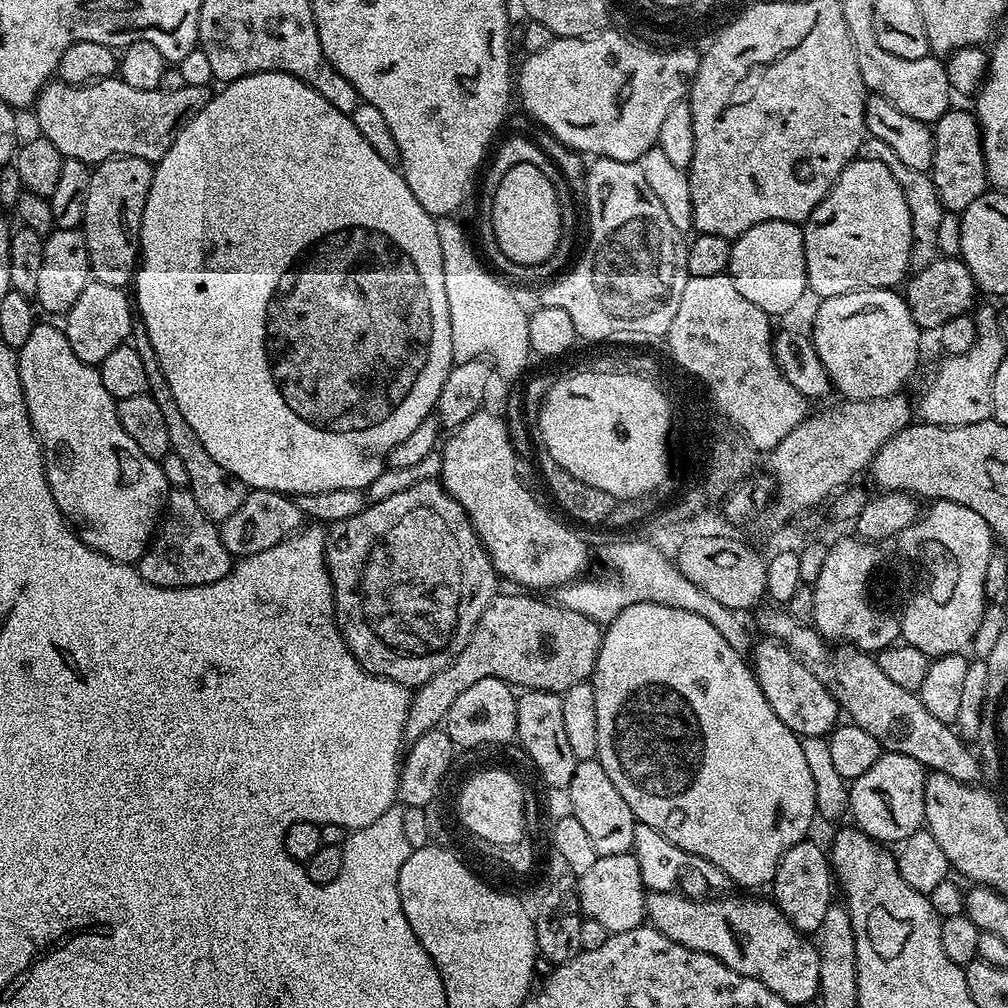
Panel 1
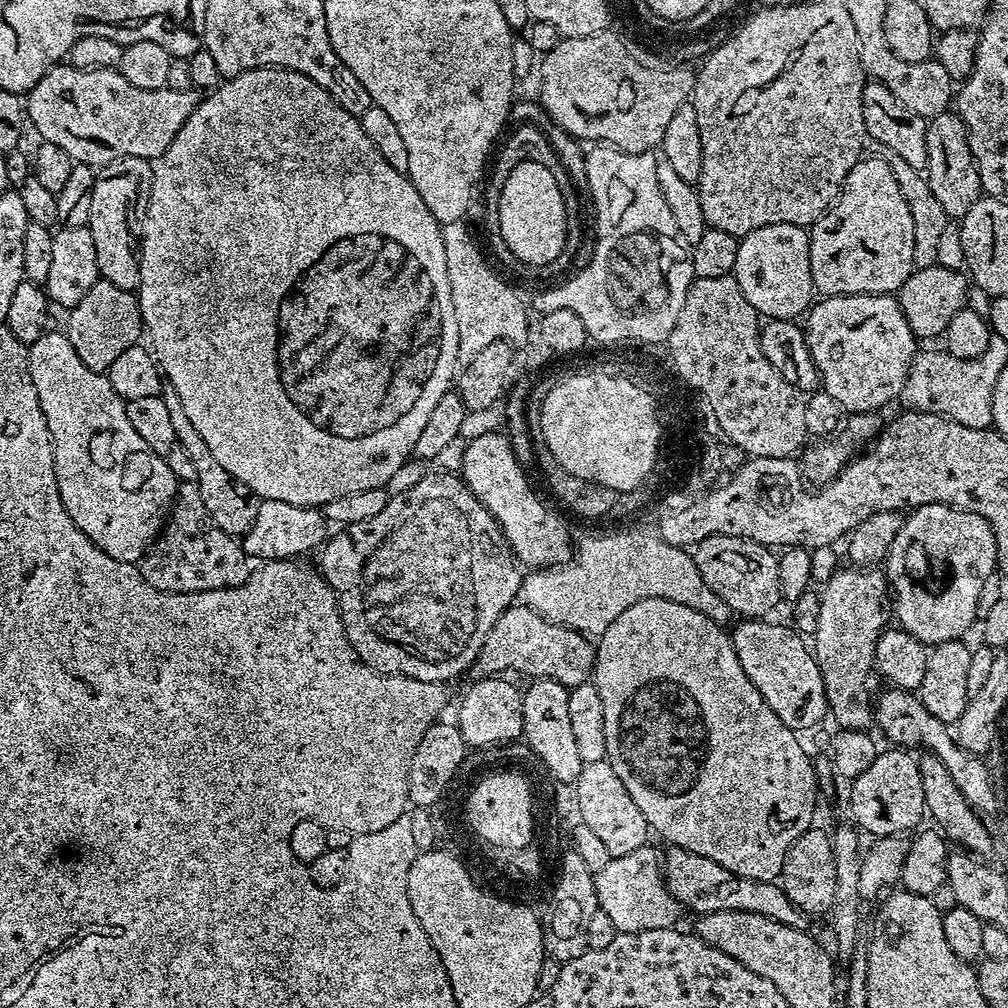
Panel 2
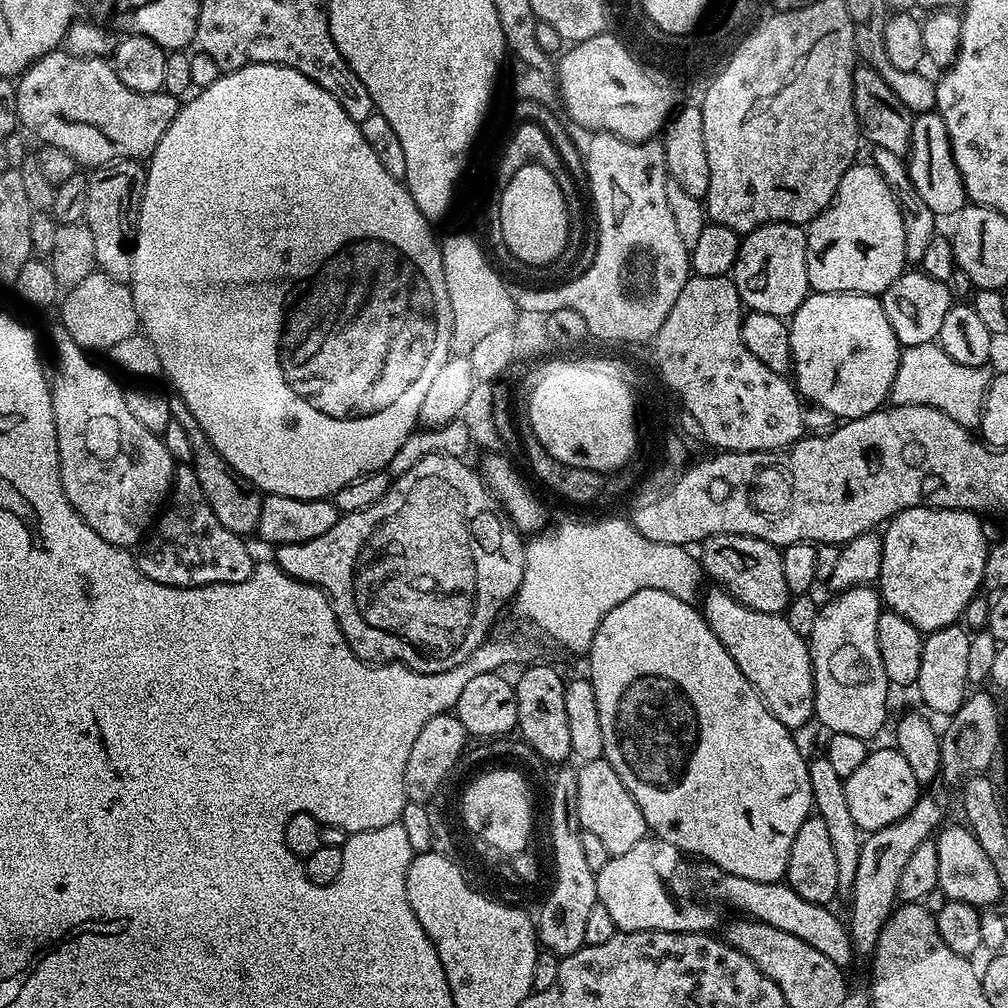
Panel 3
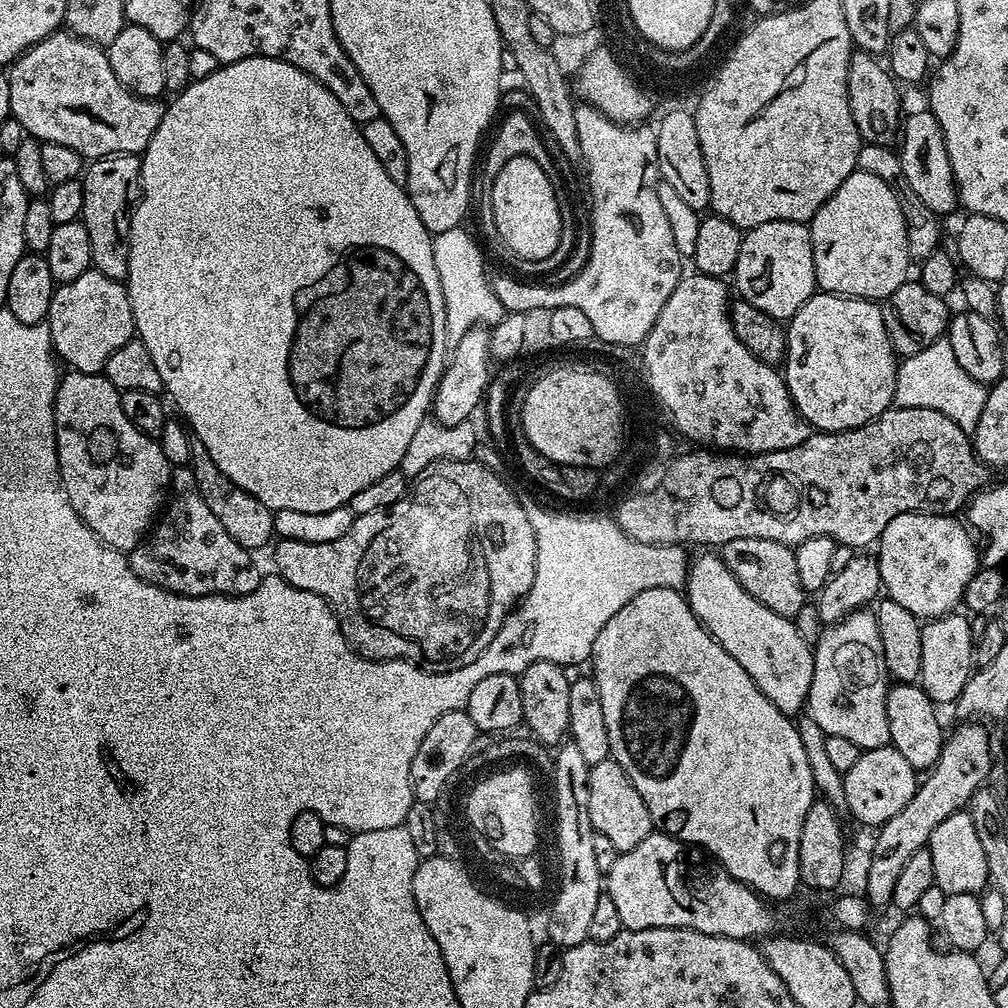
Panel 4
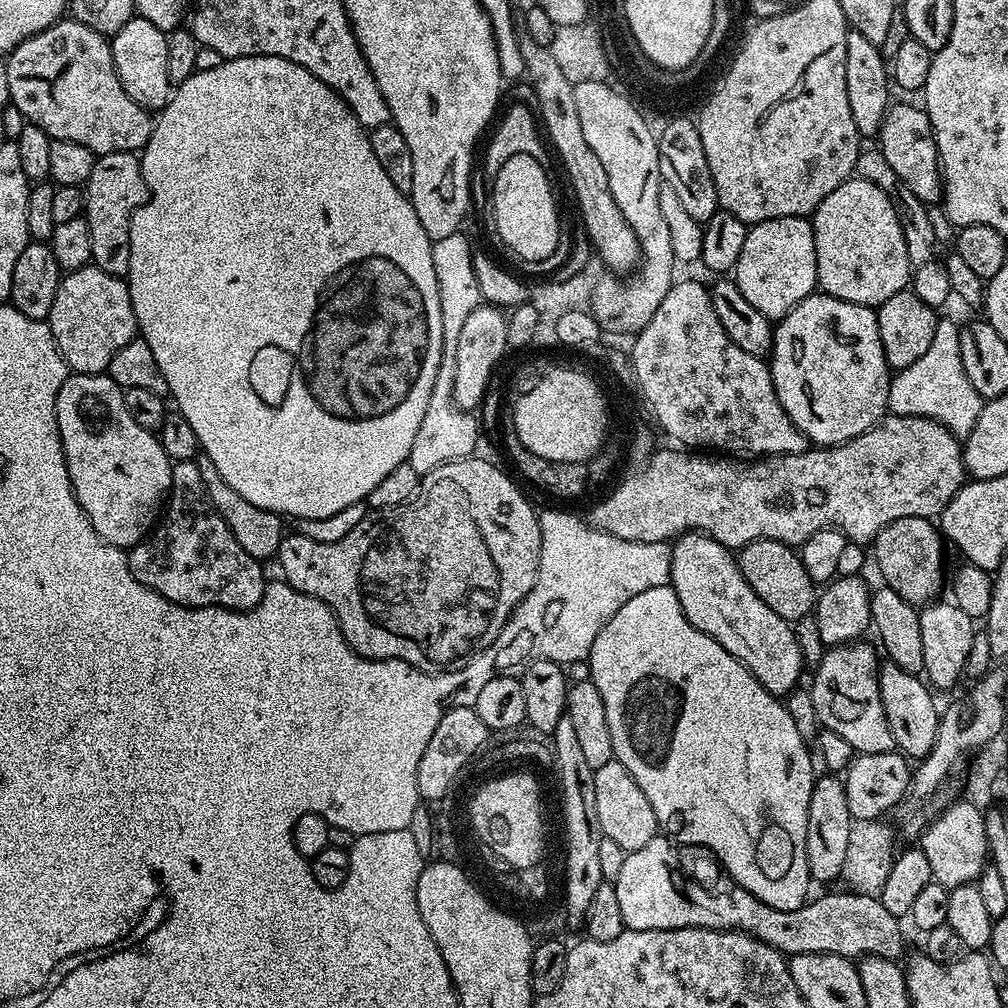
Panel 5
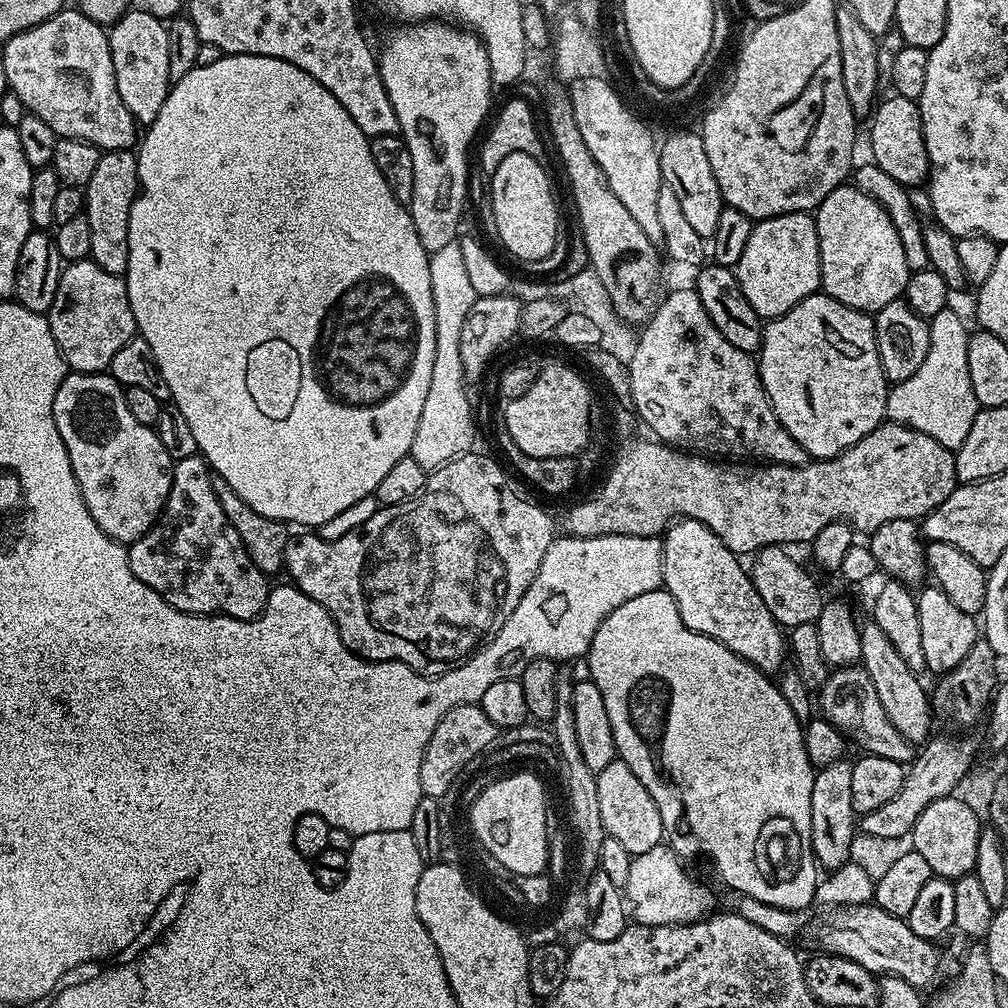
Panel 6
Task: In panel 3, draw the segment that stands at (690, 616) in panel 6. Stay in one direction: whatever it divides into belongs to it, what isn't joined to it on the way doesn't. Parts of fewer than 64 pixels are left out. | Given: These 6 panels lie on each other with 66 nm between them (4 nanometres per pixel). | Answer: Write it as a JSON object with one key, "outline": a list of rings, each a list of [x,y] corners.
{"outline":[[[712,586],[707,592],[708,589],[702,596],[702,618],[708,624],[709,633],[715,636],[724,651],[730,654],[734,667],[754,686],[757,697],[764,701],[764,706],[770,710],[770,714],[778,718],[778,722],[789,730],[802,727],[808,719],[811,721],[815,710],[815,682],[807,639],[800,636],[798,630],[794,630],[794,626],[790,626],[790,622],[783,615],[754,610],[735,600],[720,586]]]}

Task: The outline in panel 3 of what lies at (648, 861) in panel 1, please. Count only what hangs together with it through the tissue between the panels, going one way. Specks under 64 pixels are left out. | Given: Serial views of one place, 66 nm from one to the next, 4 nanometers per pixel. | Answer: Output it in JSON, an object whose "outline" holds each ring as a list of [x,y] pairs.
{"outline":[[[704,862],[699,866],[701,868],[696,872],[700,879],[699,895],[705,901],[716,906],[725,904],[728,908],[737,908],[740,911],[737,913],[745,914],[766,926],[774,926],[774,930],[786,930],[786,934],[794,934],[794,938],[802,938],[806,946],[814,946],[814,950],[826,954],[826,958],[830,958],[830,962],[834,962],[839,968],[849,967],[848,963],[854,957],[852,935],[848,932],[847,923],[843,919],[839,920],[831,912],[831,907],[806,902],[806,898],[802,898],[802,894],[795,892],[787,882],[754,882],[754,878],[730,874],[716,864]]]}

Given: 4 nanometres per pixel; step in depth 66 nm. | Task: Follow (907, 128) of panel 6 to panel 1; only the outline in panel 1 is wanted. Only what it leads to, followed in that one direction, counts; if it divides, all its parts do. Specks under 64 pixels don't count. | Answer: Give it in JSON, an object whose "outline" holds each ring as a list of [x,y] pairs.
{"outline":[[[953,106],[935,122],[932,137],[934,138],[934,162],[930,173],[932,181],[945,210],[959,214],[989,187],[980,126],[971,111],[963,112],[959,106]]]}

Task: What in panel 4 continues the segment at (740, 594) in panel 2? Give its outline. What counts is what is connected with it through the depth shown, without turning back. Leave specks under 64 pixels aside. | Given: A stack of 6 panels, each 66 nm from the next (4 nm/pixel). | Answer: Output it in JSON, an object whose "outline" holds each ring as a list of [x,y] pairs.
{"outline":[[[734,538],[734,542],[719,545],[718,555],[726,562],[730,574],[762,606],[770,606],[774,614],[794,618],[806,603],[806,593],[802,581],[798,579],[798,566],[794,563],[795,551],[789,545],[779,544],[762,538]]]}

